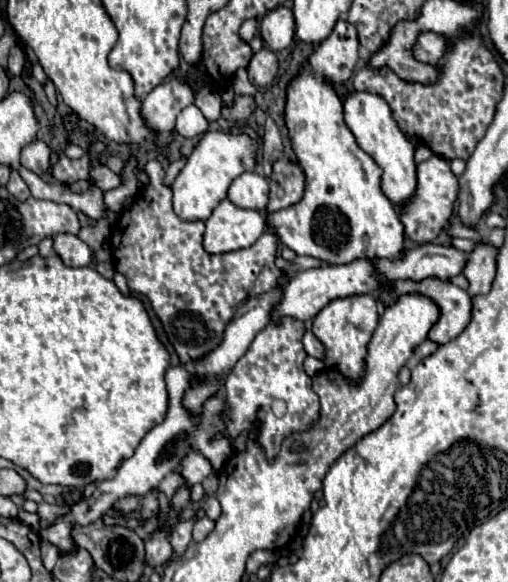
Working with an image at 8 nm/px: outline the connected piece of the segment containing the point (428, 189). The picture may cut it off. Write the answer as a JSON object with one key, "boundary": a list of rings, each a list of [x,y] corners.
{"boundary":[[[430,156],[426,162],[418,164],[416,182],[418,184],[412,198],[408,198],[408,202],[398,208],[398,216],[404,224],[404,234],[416,244],[426,244],[442,232],[452,214],[452,206],[458,196],[458,178],[452,174],[448,160],[440,156]]]}

